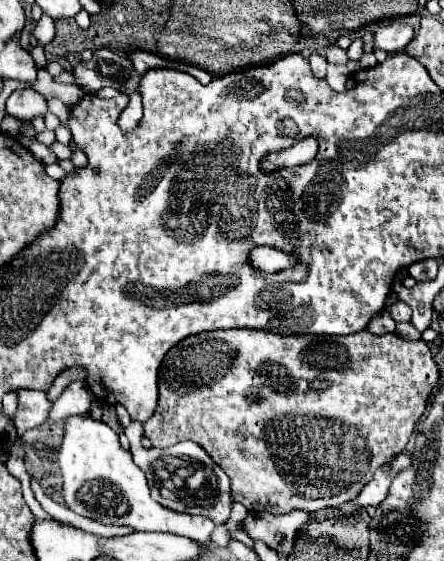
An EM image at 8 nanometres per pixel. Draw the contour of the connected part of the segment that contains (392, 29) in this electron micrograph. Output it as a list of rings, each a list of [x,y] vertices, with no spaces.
[[[389,23],[389,25],[379,27],[373,33],[373,47],[383,49],[387,53],[395,53],[395,51],[401,51],[411,39],[413,39],[413,27],[411,25]]]

